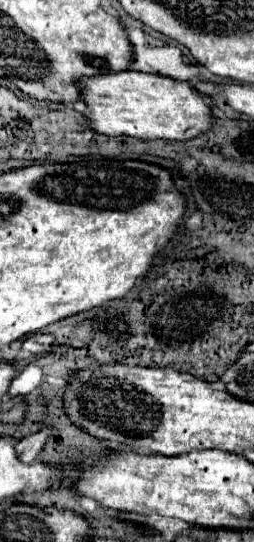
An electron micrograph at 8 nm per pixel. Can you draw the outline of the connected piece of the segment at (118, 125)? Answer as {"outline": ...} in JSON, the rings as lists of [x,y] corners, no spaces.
{"outline":[[[128,70],[120,74],[84,78],[80,88],[84,102],[88,104],[84,116],[92,122],[96,132],[106,136],[134,136],[142,140],[190,140],[202,134],[202,130],[214,122],[212,106],[190,82]]]}

